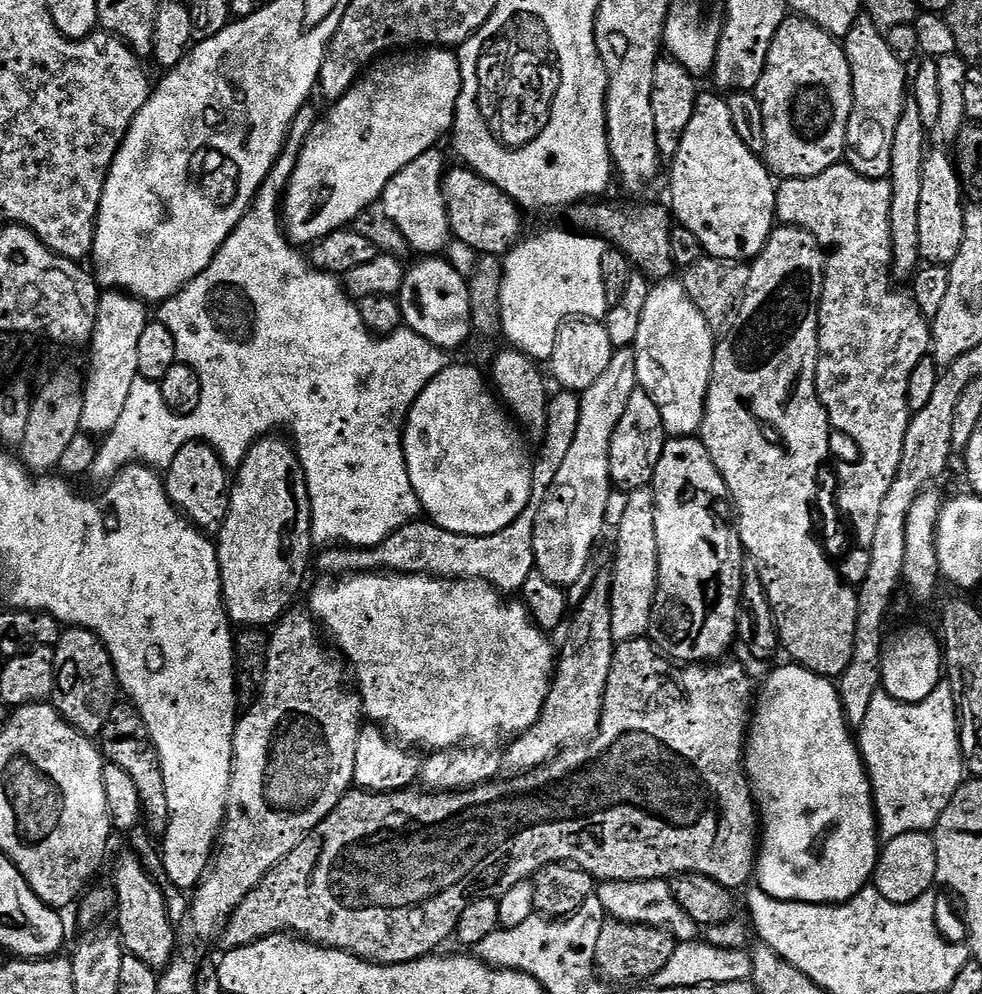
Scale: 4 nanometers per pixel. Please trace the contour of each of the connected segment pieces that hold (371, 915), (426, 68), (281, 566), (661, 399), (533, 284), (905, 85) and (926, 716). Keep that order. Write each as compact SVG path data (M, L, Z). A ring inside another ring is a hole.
M648 638L622 640L615 645L612 669L606 682L604 709L600 730L587 742L579 746L568 746L555 759L530 773L512 779L495 778L485 784L464 791L436 792L429 790L405 790L403 792L365 792L349 790L330 810L330 814L312 831L278 866L274 866L242 898L242 902L228 915L219 933L221 953L233 952L242 946L250 946L267 936L292 933L297 937L320 944L323 948L337 948L354 954L371 964L405 964L431 956L439 944L453 939L463 911L477 897L499 898L514 886L531 881L536 873L548 864L575 865L586 871L597 881L617 880L634 882L640 880L665 880L683 873L697 872L712 878L721 886L739 890L747 880L753 879L758 855L758 809L744 770L744 749L754 711L754 680L747 667L728 662L708 662L691 666L674 666L673 661L661 654Z
M420 46L415 50L396 50L391 54L385 54L375 61L363 73L361 79L353 84L352 89L348 91L341 100L335 101L331 105L332 108L328 113L321 115L317 119L316 125L310 130L310 134L306 138L306 142L300 151L298 162L294 166L294 174L288 180L288 188L284 192L282 201L282 223L284 231L293 245L311 246L320 240L323 236L328 236L332 232L337 232L340 228L347 228L353 220L358 218L358 214L362 214L362 210L366 210L370 205L377 203L383 197L386 186L394 178L394 174L401 172L406 166L410 166L410 162L414 162L414 158L418 158L422 154L433 151L437 147L436 144L444 135L453 131L456 122L456 107L458 106L458 98L460 97L460 87L462 86L462 73L460 72L460 57L451 47L448 46Z
M269 434L263 440L257 440L240 463L240 467L235 469L234 483L228 498L228 516L218 533L224 611L228 613L229 621L241 629L264 630L275 625L280 617L289 611L291 604L288 603L291 602L292 595L303 586L308 563L311 560L313 563L314 560L312 507L300 457L287 439L279 440L278 437L279 435Z
M669 278L651 289L634 345L637 382L654 398L669 437L695 437L699 433L712 381L716 345L713 328L702 318L702 310L694 306L679 279Z
M552 228L537 236L525 235L502 260L500 327L519 351L537 362L551 361L563 324L573 318L603 321L610 311L602 276L605 241L595 234L567 231Z
M867 14L856 19L842 43L852 75L852 109L844 147L846 163L866 178L882 180L892 174L891 154L894 153L895 131L910 92L910 76L904 73L905 61L899 60L894 50L890 50L887 35Z
M941 682L934 694L930 694L930 698L921 704L904 704L895 700L889 692L876 692L866 714L866 722L858 730L858 747L868 769L868 781L872 784L879 835L890 841L911 831L928 832L935 829L942 810L946 810L950 798L954 798L959 785L966 780L964 754L960 751L958 701L953 685Z

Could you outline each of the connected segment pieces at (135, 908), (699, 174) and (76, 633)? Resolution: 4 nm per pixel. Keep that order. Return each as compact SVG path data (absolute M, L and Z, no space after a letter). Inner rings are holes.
M125 850L120 856L120 861L116 864L116 873L112 876L113 895L116 897L115 911L118 914L118 929L121 945L131 956L139 958L157 972L162 972L175 959L176 956L176 926L170 922L168 911L166 910L165 896L161 888L148 876L147 870L142 866L142 862L136 857L136 853Z
M752 92L731 93L725 97L700 94L696 109L685 133L678 154L671 157L672 204L670 211L680 224L704 247L703 251L719 260L751 262L766 246L776 219L776 184L767 163L761 159L766 146L765 123L761 104Z
M71 626L61 631L54 651L56 685L50 697L52 707L60 711L67 724L74 726L84 736L99 737L112 708L118 703L118 681L112 655L90 630Z

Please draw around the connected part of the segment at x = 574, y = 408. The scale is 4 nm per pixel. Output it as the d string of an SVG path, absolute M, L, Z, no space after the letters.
M556 390L549 395L548 398L548 421L544 427L544 435L540 448L540 457L535 457L532 465L532 497L526 506L526 510L522 510L522 514L518 514L518 518L514 518L514 522L510 522L510 526L506 526L502 530L498 530L489 536L463 536L462 534L454 534L450 530L442 530L437 524L431 522L413 522L398 529L393 536L386 538L377 546L377 548L349 548L347 546L328 546L323 549L324 552L319 553L318 564L320 560L321 573L331 574L333 577L339 578L345 574L355 574L358 572L374 572L377 570L387 570L389 572L406 572L409 574L431 574L449 580L485 580L487 584L491 584L497 592L501 594L509 594L508 592L519 593L523 589L524 583L528 575L533 572L536 567L534 554L534 526L538 517L539 507L550 495L549 488L554 482L555 475L562 467L566 454L570 451L570 446L574 443L574 436L578 431L580 408L580 396L577 393L567 390Z

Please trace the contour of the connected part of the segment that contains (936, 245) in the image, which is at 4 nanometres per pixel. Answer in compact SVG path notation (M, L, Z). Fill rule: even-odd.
M929 151L924 157L922 166L922 196L918 209L918 235L920 243L921 261L929 264L951 265L952 259L960 253L962 238L964 237L964 192L960 189L962 177L958 171L957 165L944 152Z

